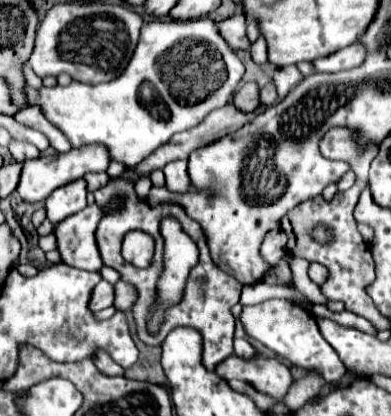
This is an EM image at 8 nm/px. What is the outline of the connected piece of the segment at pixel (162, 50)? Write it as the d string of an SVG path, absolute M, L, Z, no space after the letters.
M153 20L143 24L139 44L127 64L127 70L123 70L111 82L91 86L73 80L69 86L41 86L39 90L25 86L25 96L27 104L39 106L45 118L67 136L73 148L85 144L107 144L113 160L121 162L125 168L133 168L137 166L137 162L141 162L141 158L147 158L153 150L169 142L173 134L197 126L211 110L225 106L233 98L235 88L243 78L243 72L245 68L241 60L235 56L233 50L229 50L229 46L225 46L225 40L217 34L217 24L213 20Z

